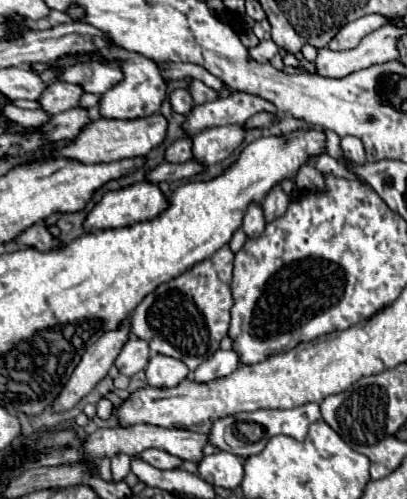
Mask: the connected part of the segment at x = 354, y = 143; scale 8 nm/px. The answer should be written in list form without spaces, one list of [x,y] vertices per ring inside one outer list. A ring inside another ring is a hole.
[[[345,135],[341,137],[341,149],[345,153],[345,157],[349,157],[355,163],[365,163],[365,151],[363,151],[363,143],[357,137]]]

